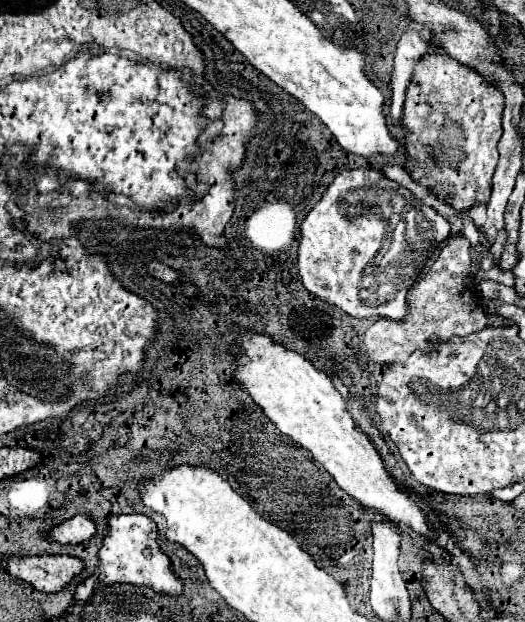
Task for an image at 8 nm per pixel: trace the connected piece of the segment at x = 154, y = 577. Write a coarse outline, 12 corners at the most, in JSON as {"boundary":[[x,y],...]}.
{"boundary":[[107,515],[97,567],[179,595],[145,515]]}

